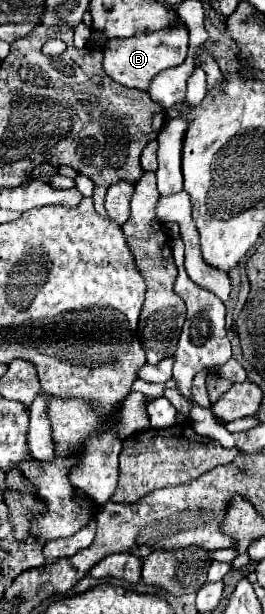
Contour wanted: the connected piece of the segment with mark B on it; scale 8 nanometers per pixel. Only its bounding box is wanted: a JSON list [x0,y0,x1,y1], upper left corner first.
[102,25,188,91]

